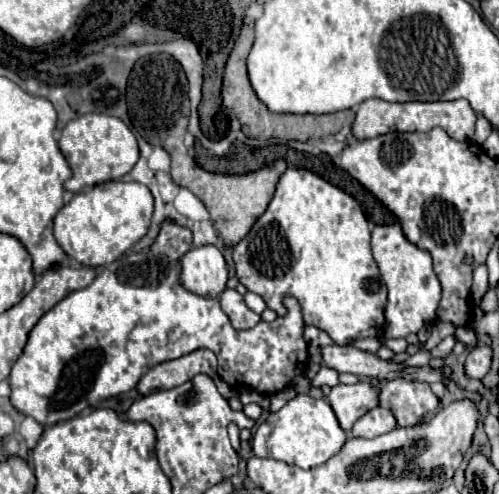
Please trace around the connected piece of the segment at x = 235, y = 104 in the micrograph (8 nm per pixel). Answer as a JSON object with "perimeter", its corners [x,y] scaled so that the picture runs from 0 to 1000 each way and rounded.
{"perimeter":[[[493,34],[481,75],[473,79],[473,91],[457,115],[453,140],[449,140],[449,168],[445,168],[445,209],[453,221],[461,221],[477,245],[485,249],[485,269],[493,277],[505,281],[541,281],[541,277],[557,277],[557,281],[585,281],[585,285],[621,285],[621,281],[645,281],[653,273],[669,273],[677,269],[693,245],[705,241],[705,225],[681,225],[681,229],[665,229],[665,233],[553,233],[541,229],[517,200],[513,188],[505,184],[505,172],[497,164],[497,148],[493,148],[493,115],[505,99],[509,87],[509,38]]]}

